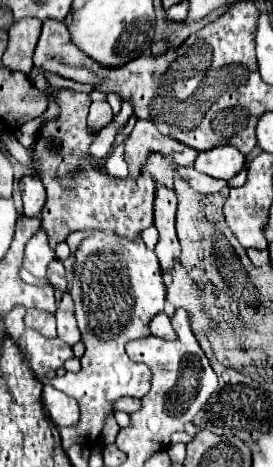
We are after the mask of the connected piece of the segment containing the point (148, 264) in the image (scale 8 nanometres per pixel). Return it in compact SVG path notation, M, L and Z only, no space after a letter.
M93 232L75 252L75 278L71 282L71 294L75 300L81 342L85 344L85 354L81 356L81 372L51 380L53 388L73 396L81 408L79 424L61 430L65 450L71 444L91 446L99 440L105 416L113 412L113 400L119 396L141 398L149 392L151 372L145 364L137 364L127 356L125 344L129 340L149 336L147 324L157 312L163 310L167 290L161 278L157 256L145 246L141 238L119 240L113 232Z

